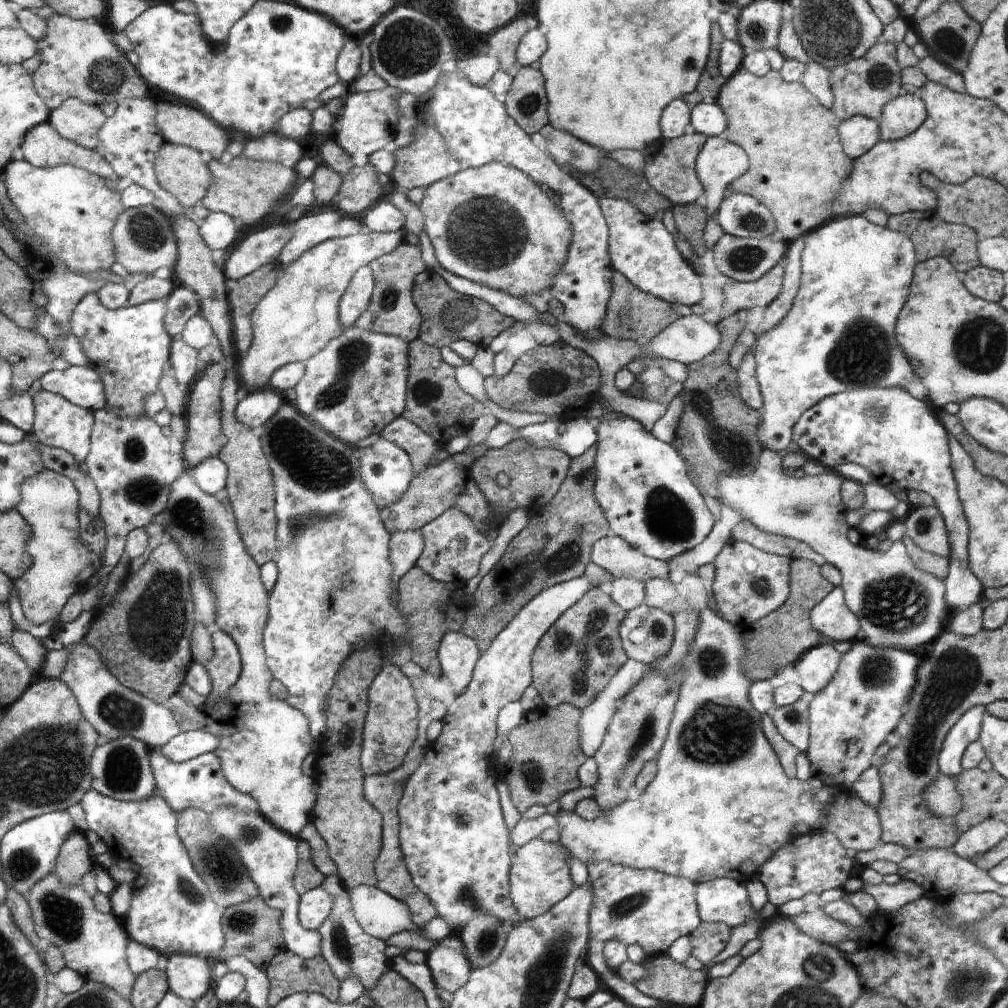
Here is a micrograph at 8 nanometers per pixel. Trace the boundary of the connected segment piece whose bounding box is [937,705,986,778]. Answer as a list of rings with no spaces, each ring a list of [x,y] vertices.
[[[976,705],[967,710],[950,729],[942,743],[937,765],[943,775],[958,776],[963,771],[961,758],[966,747],[979,740],[983,716],[986,714],[984,705]]]

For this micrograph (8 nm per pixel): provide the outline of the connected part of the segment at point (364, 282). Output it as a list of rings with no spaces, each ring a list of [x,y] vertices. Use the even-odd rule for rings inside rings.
[[[368,265],[360,267],[354,274],[346,294],[340,298],[340,322],[344,328],[354,326],[358,317],[366,312],[371,301],[373,288],[372,269]]]

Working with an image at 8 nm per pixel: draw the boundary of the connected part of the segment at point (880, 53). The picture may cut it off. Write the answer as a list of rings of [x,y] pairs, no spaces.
[[[878,40],[864,56],[838,65],[832,70],[829,81],[833,90],[833,105],[830,109],[841,120],[854,115],[864,115],[879,121],[883,106],[902,94],[901,68],[895,57],[897,46]]]

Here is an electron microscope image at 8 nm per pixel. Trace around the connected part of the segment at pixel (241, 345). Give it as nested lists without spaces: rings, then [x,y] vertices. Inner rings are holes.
[[[270,263],[243,276],[230,287],[236,344],[242,356],[252,344],[252,311],[258,301],[274,286],[279,273],[276,263]]]

